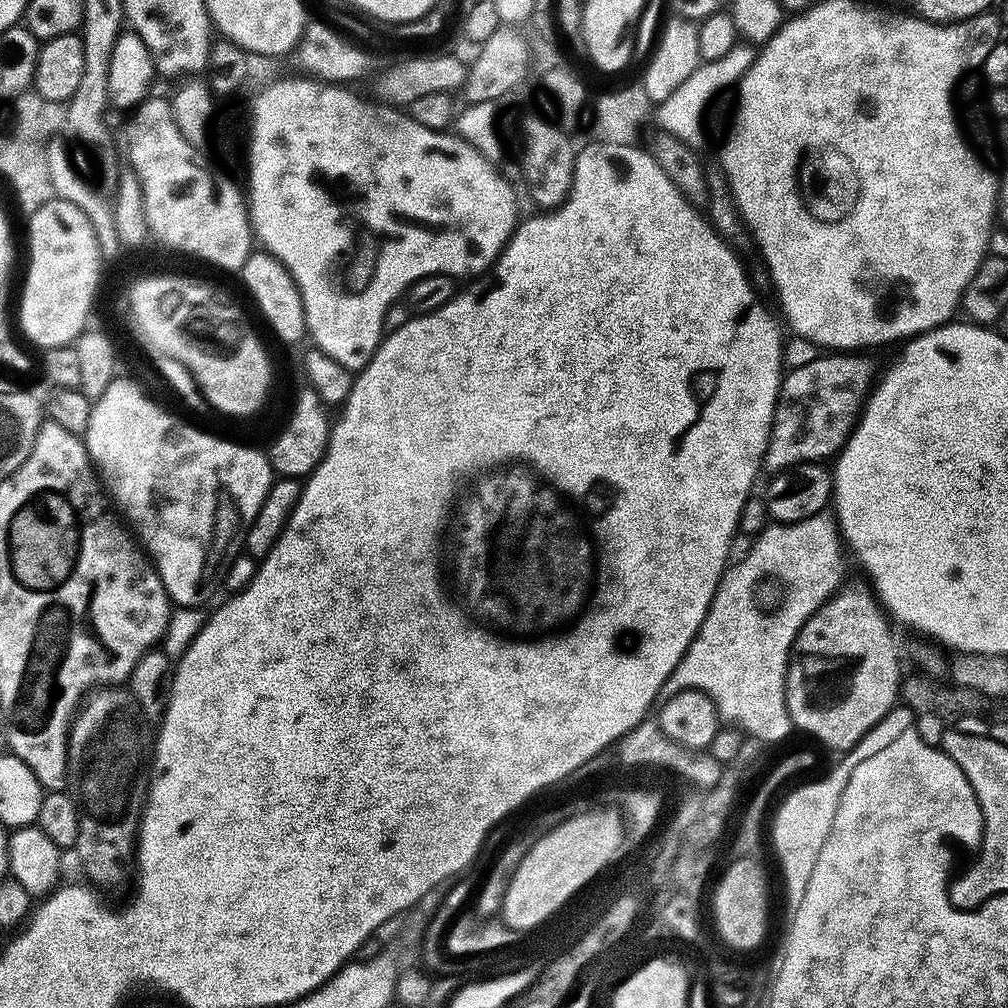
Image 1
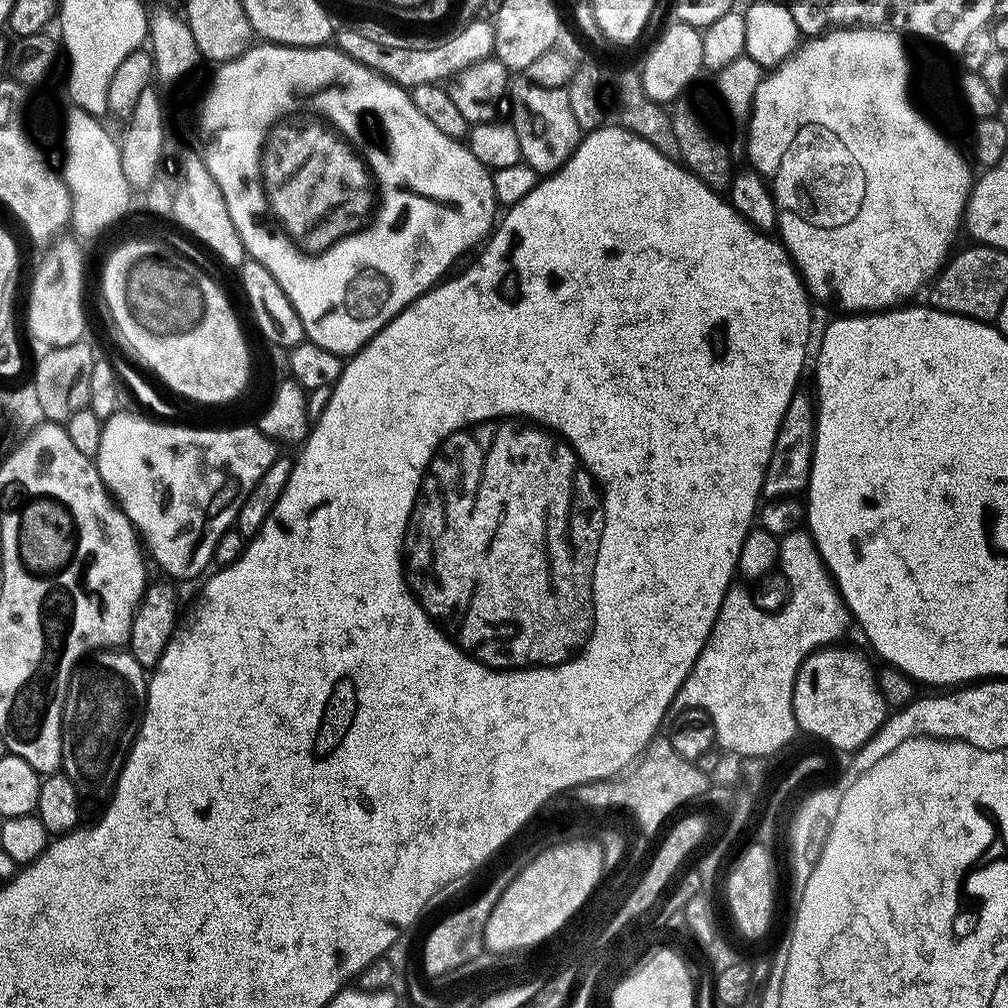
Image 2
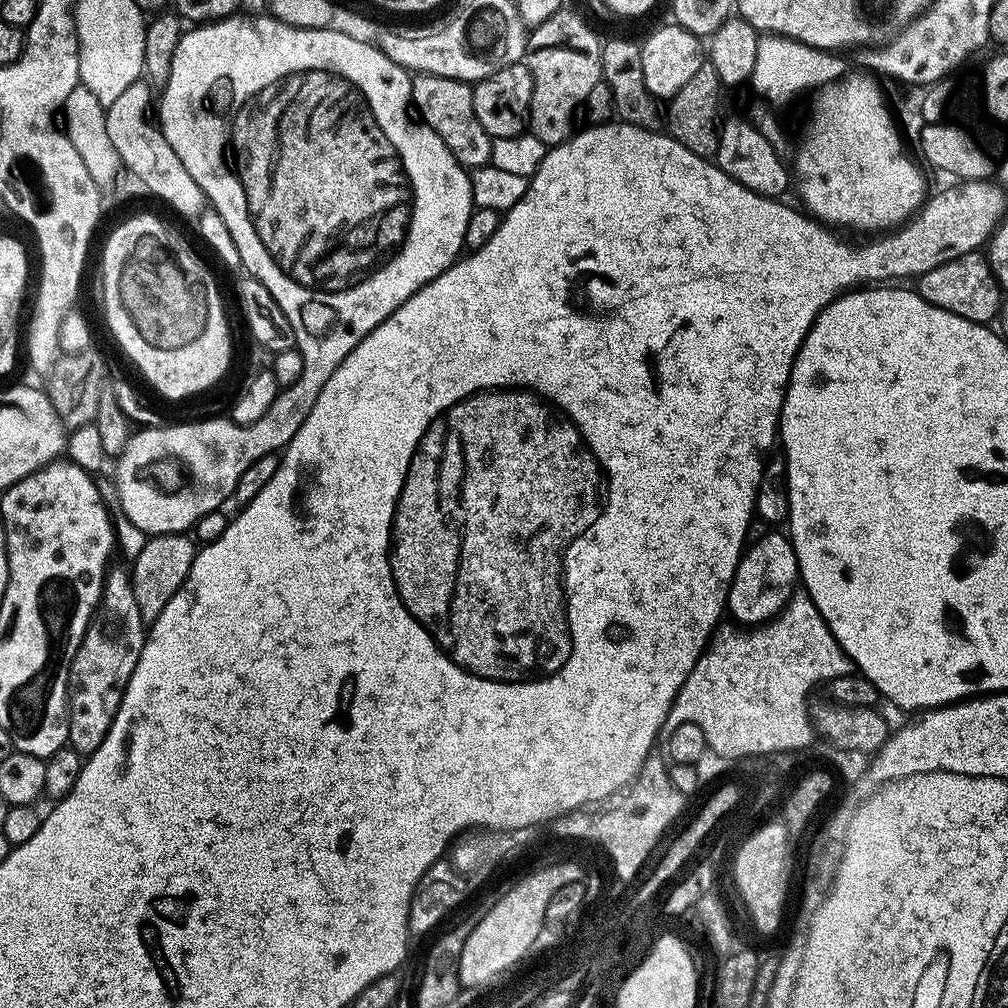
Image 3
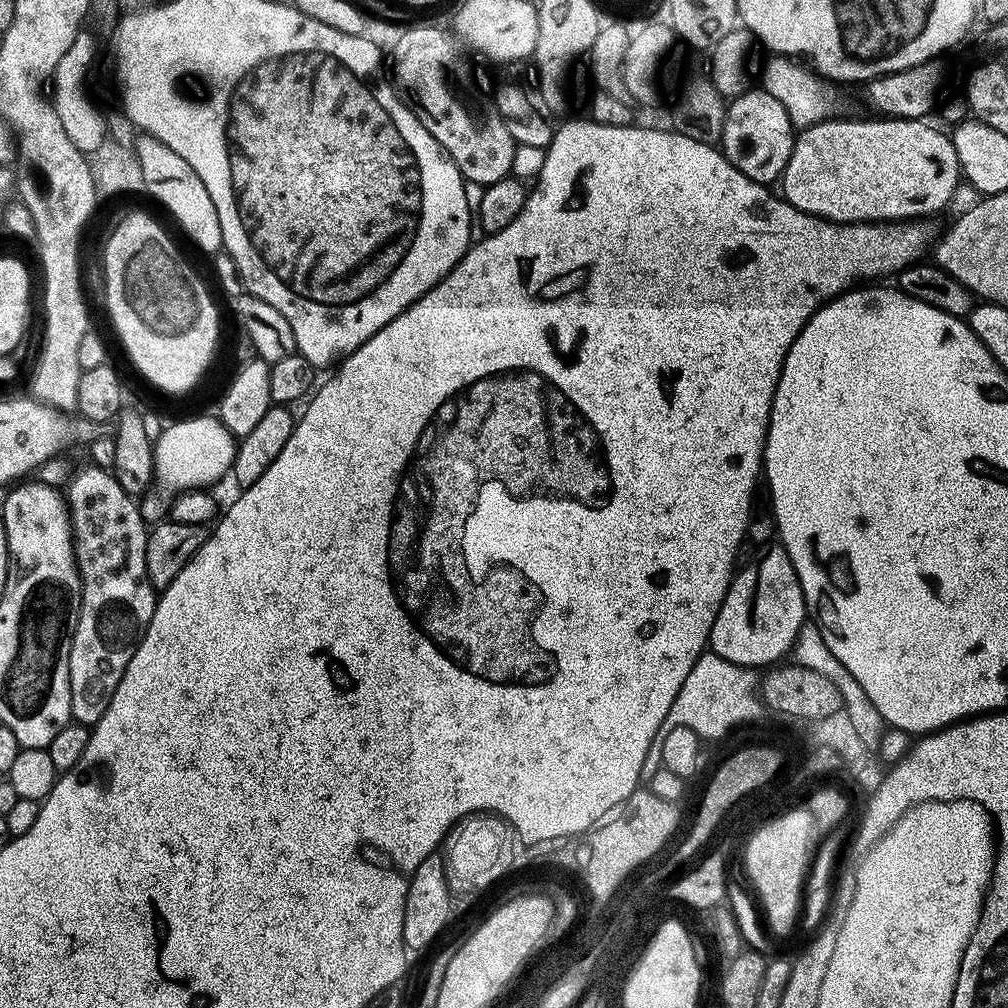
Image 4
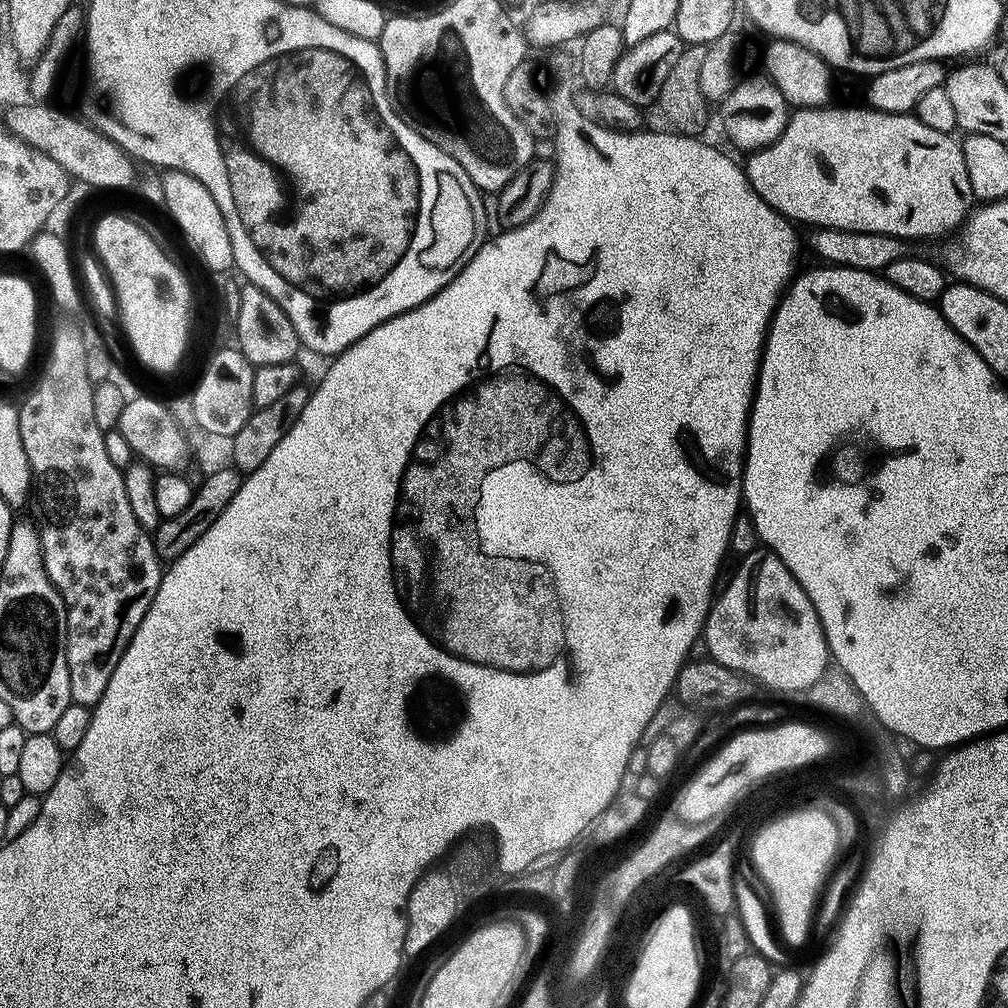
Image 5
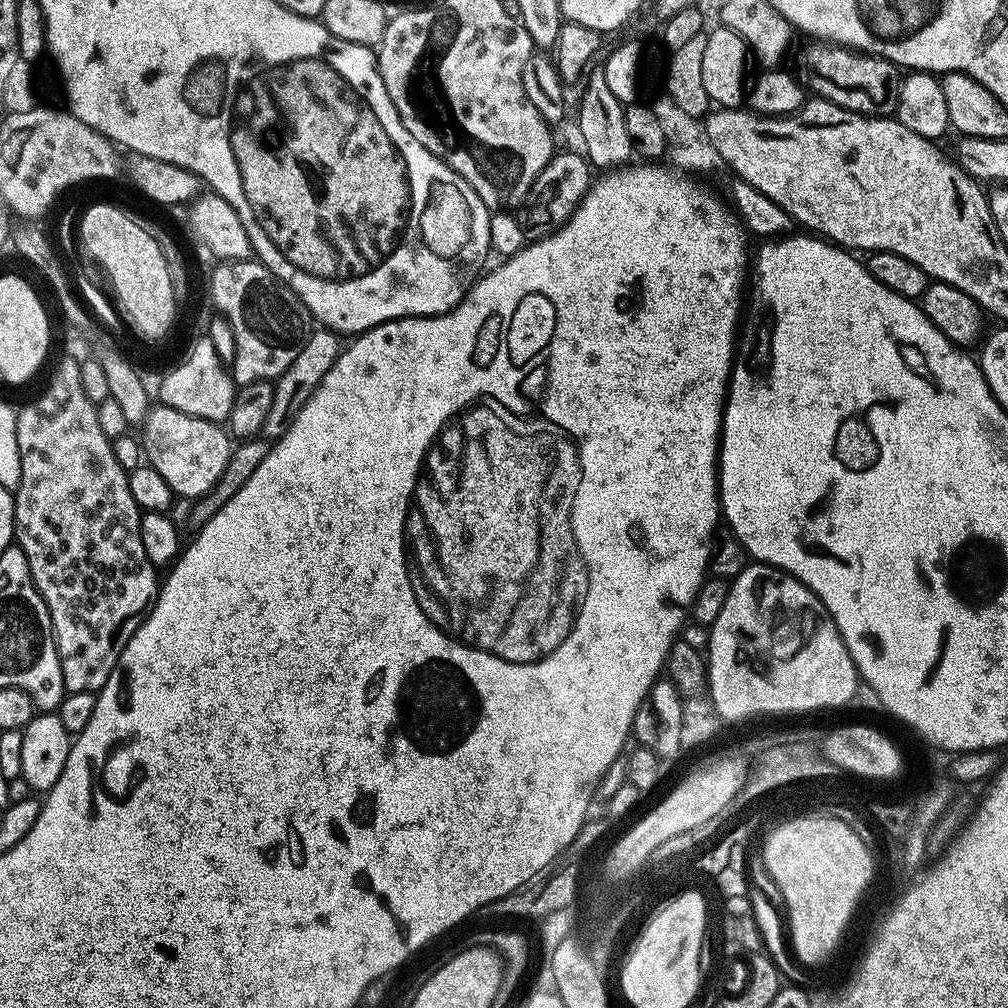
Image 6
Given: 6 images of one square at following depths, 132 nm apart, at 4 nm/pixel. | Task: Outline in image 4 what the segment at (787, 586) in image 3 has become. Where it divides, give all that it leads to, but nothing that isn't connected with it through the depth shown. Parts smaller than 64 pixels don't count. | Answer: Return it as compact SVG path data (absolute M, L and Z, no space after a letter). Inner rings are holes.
M779 542L759 545L748 564L732 577L718 618L714 618L711 651L726 658L726 662L753 670L760 670L763 664L775 665L795 649L800 628L806 623L804 612L802 586L784 545Z

